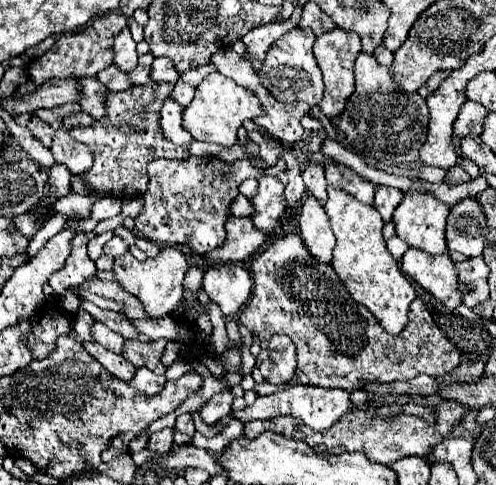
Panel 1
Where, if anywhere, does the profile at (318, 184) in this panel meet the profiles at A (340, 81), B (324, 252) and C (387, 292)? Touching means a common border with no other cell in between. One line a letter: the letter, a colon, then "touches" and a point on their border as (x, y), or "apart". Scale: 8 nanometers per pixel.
A: apart
B: touches (315, 197)
C: touches (327, 194)

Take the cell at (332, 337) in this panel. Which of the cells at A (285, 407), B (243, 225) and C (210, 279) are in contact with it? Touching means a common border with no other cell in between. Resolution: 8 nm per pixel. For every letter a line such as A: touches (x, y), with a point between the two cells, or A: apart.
A: touches (321, 387)
B: touches (262, 249)
C: touches (252, 286)

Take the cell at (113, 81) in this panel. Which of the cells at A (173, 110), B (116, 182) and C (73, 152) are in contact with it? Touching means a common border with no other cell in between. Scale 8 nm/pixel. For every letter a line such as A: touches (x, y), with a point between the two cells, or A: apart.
A: apart
B: touches (121, 90)
C: apart

